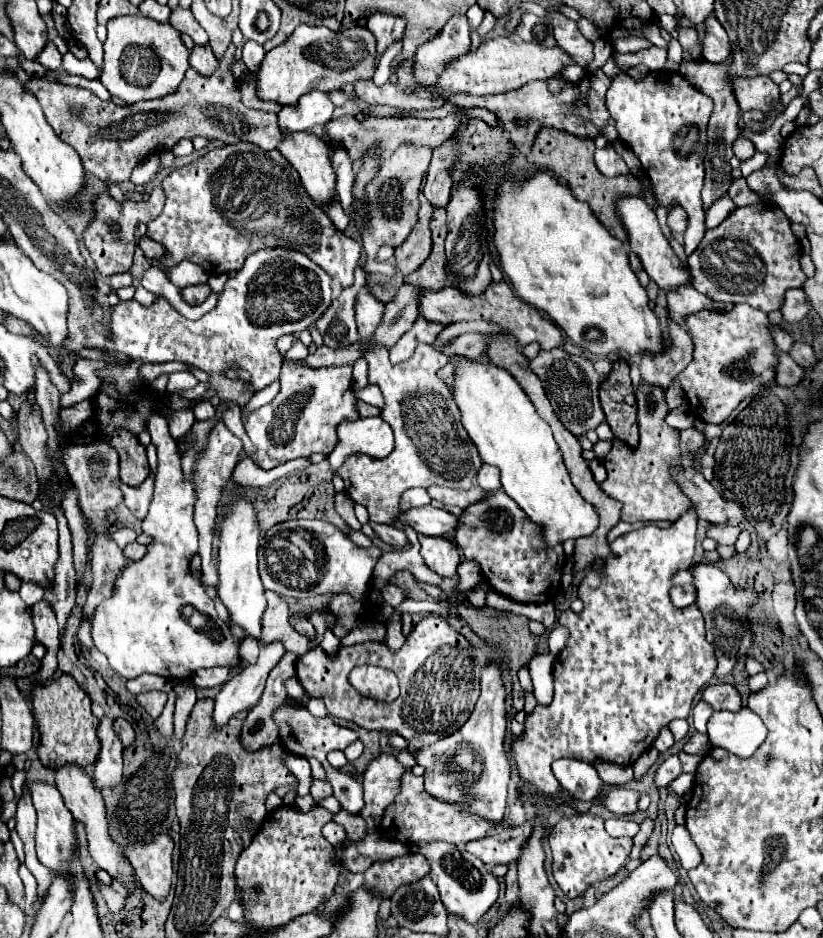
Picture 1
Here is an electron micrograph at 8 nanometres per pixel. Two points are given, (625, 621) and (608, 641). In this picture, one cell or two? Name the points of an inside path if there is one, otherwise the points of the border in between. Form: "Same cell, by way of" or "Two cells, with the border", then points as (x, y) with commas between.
Same cell, by way of (614, 632)

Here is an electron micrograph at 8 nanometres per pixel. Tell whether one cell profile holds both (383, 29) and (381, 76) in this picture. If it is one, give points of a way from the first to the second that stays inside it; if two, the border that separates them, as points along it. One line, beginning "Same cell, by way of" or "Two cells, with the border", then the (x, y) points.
Two cells, with the border (377, 65), (380, 61), (380, 58), (384, 55), (384, 52), (388, 49), (388, 46), (391, 46), (392, 44), (394, 44), (394, 42), (401, 41)

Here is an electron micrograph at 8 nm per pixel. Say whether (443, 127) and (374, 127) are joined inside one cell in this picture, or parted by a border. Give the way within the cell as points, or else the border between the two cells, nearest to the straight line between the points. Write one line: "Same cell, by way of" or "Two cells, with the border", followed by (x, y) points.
Same cell, by way of (436, 131)

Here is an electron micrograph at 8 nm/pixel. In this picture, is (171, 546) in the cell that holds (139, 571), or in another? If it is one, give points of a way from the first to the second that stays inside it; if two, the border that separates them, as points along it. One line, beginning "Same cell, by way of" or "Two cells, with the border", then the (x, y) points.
Same cell, by way of (155, 556)

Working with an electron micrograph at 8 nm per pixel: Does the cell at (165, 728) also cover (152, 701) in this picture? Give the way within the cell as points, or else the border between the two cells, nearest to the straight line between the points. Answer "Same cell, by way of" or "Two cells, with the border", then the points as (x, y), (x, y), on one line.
Two cells, with the border (155, 721), (156, 718), (159, 718), (160, 714), (162, 714), (162, 712), (164, 711), (165, 705), (168, 701), (168, 693)

